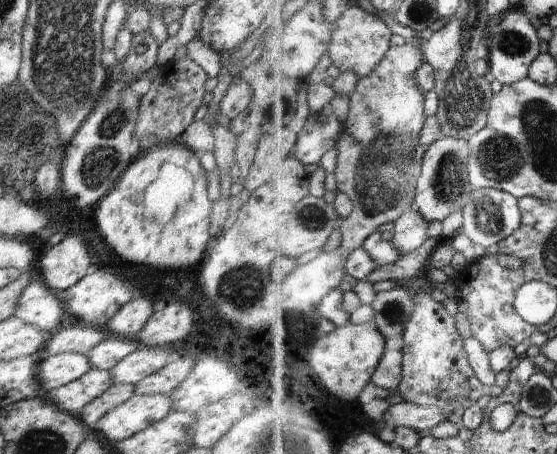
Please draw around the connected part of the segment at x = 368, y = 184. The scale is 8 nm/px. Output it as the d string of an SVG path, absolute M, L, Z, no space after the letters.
M405 43L402 46L393 46L383 58L381 64L369 78L361 80L357 91L350 100L350 111L348 118L343 123L344 130L339 141L339 185L337 190L345 192L355 202L351 218L345 219L341 225L343 244L341 249L351 255L355 249L364 247L364 243L370 235L377 232L379 227L392 221L399 221L401 215L411 207L415 195L417 195L417 183L421 175L421 167L425 149L421 145L421 136L426 124L425 95L426 93L418 87L414 80L414 73L419 66L425 63L424 51L413 45Z

